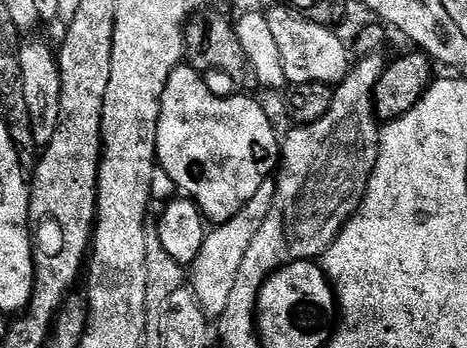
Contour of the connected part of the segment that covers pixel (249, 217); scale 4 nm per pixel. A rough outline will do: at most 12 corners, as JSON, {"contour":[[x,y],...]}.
{"contour":[[266,179],[229,221],[206,232],[189,286],[218,321],[257,229],[273,209]]}

